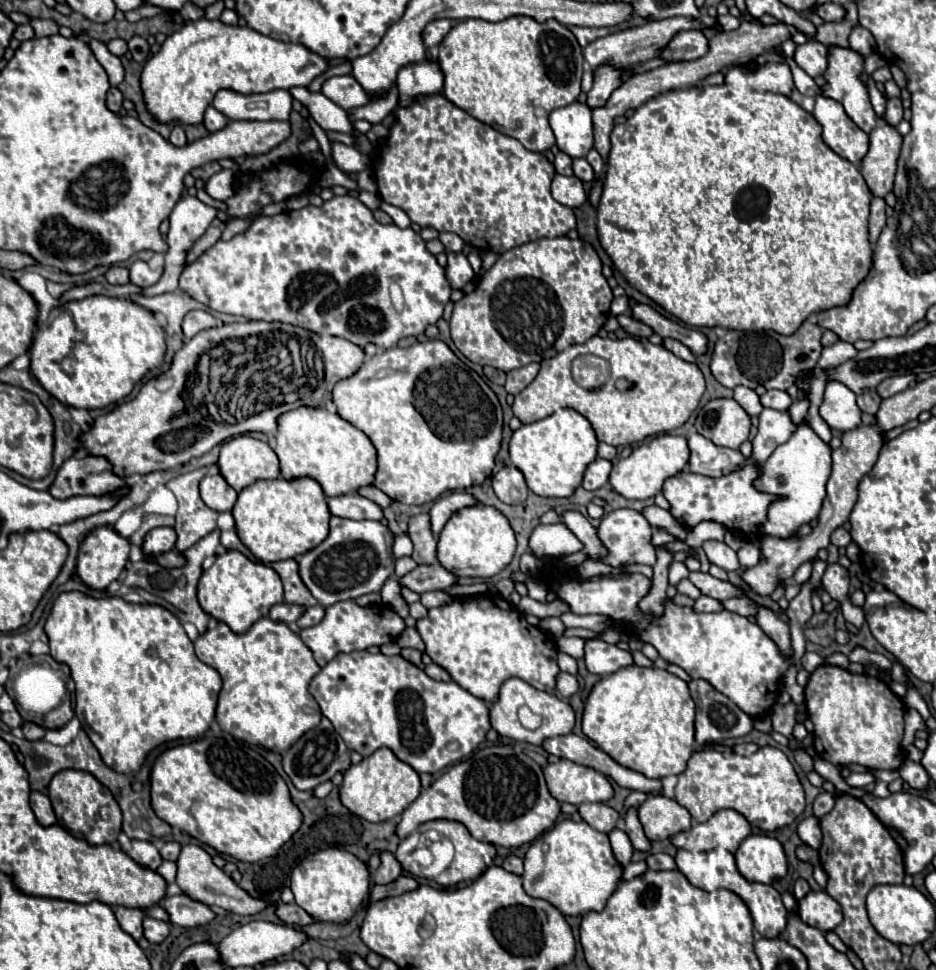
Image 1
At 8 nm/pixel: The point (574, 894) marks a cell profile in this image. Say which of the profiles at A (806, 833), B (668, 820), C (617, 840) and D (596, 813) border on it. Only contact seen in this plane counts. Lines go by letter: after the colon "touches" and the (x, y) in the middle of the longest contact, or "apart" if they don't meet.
A: apart
B: apart
C: touches (612, 851)
D: touches (592, 826)

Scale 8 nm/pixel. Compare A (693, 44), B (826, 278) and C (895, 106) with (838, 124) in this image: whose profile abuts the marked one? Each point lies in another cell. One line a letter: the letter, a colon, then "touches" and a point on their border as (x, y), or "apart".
A: apart
B: touches (829, 146)
C: apart

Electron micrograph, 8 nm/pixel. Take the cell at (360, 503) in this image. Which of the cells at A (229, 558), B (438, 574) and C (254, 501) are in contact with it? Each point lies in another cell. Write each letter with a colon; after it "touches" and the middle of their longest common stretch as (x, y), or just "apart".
A: apart
B: apart
C: touches (328, 506)

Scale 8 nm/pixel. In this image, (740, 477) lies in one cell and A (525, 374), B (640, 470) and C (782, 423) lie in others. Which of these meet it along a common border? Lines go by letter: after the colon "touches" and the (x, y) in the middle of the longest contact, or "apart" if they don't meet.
A: apart
B: touches (671, 476)
C: touches (755, 459)

